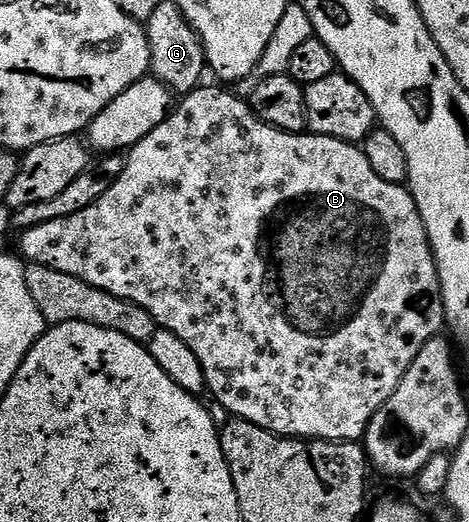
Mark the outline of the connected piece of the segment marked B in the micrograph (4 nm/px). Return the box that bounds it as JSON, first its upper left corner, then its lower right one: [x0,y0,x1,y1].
[18,86,445,441]

